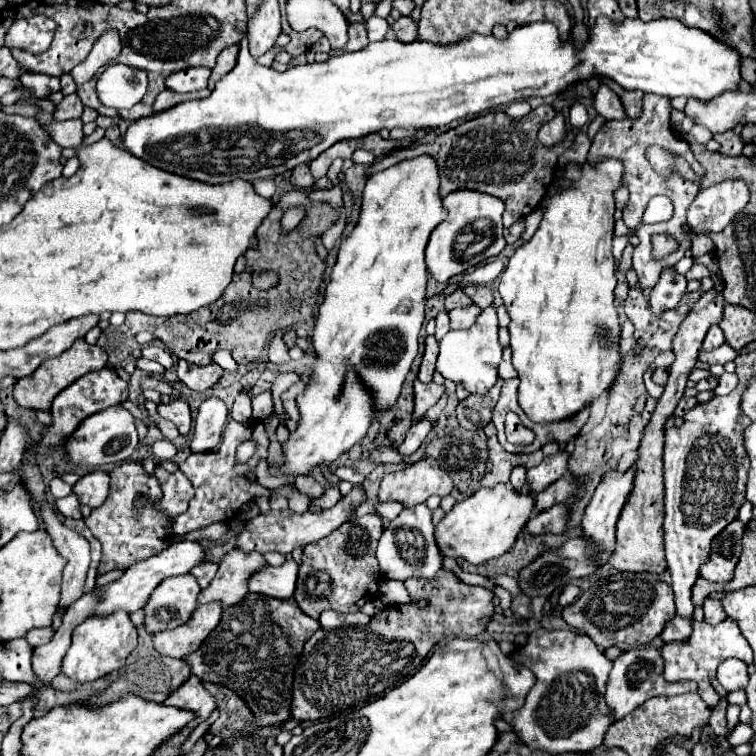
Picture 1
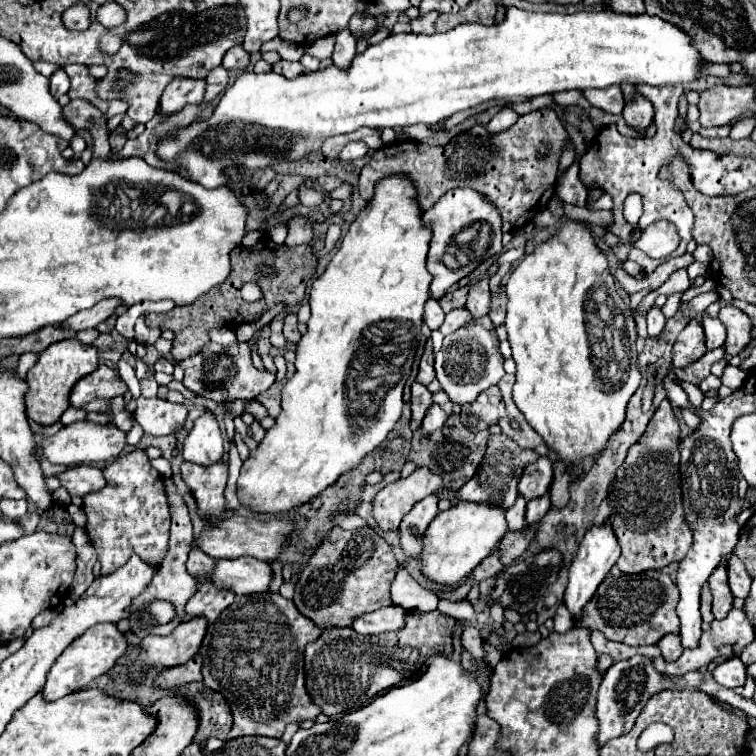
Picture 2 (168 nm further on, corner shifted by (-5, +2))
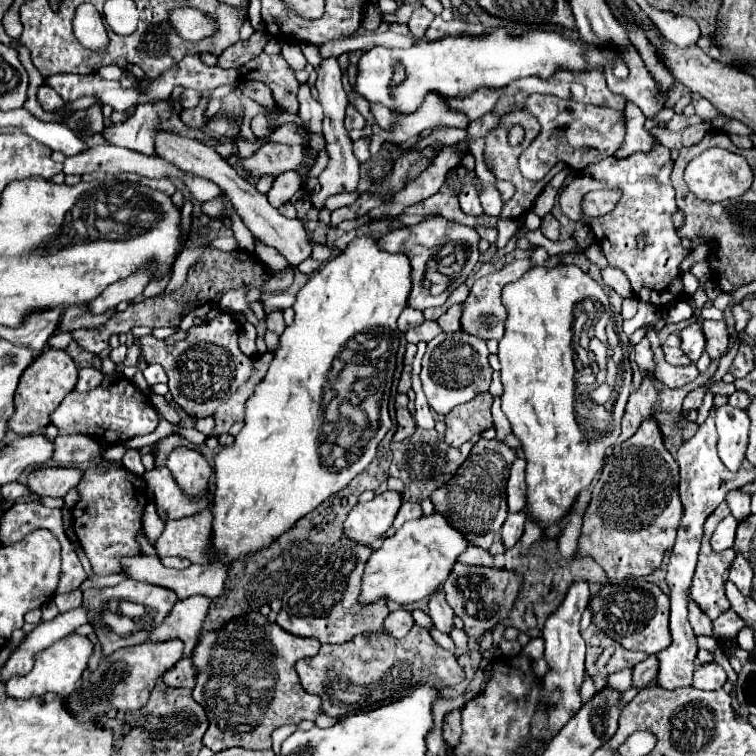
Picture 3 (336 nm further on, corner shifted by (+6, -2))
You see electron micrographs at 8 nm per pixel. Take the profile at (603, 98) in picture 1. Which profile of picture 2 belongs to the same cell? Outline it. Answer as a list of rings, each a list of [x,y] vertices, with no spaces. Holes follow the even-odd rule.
[[[612,85],[608,89],[586,89],[584,95],[594,107],[598,107],[606,113],[620,115],[624,109],[624,97],[622,97],[622,91],[618,85]]]

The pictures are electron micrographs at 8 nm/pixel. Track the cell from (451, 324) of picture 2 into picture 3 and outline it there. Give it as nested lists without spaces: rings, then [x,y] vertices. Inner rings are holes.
[[[423,321],[421,325],[417,325],[417,327],[413,327],[413,329],[409,329],[407,333],[405,333],[405,339],[409,341],[409,343],[419,343],[419,341],[425,341],[425,343],[429,343],[435,335],[439,335],[441,333],[441,329],[439,329],[439,325],[435,323],[435,321]]]

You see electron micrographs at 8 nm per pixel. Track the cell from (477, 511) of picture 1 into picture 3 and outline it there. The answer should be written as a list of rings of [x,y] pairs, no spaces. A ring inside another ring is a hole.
[[[439,513],[407,521],[393,537],[383,539],[383,545],[379,549],[373,549],[361,579],[359,605],[371,605],[379,599],[387,599],[403,607],[429,597],[443,585],[457,561],[457,555],[465,549],[465,537],[457,529],[453,529]]]

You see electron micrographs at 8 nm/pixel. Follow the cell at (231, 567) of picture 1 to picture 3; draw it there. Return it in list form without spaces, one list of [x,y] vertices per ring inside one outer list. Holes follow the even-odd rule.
[[[193,595],[183,601],[177,601],[173,605],[173,609],[169,611],[169,615],[165,617],[165,621],[159,627],[151,629],[149,639],[153,643],[179,639],[185,643],[183,657],[191,657],[193,649],[197,645],[199,629],[209,611],[209,605],[211,605],[211,599],[207,599],[203,595]]]

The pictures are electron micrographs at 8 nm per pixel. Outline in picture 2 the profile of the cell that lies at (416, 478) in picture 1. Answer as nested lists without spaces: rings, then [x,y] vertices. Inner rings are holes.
[[[418,467],[406,479],[400,477],[398,481],[386,485],[378,491],[374,499],[372,515],[382,531],[398,529],[402,517],[424,497],[436,493],[442,485],[442,479],[436,477],[430,469]]]

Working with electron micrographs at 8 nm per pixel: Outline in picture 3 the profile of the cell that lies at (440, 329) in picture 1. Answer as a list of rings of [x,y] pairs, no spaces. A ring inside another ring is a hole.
[[[405,307],[403,313],[401,313],[399,319],[397,319],[397,327],[399,327],[399,331],[407,331],[407,329],[411,329],[411,327],[421,325],[423,321],[425,321],[425,319],[423,319],[423,313],[421,313],[421,311],[415,311],[415,309],[411,309],[411,307]]]

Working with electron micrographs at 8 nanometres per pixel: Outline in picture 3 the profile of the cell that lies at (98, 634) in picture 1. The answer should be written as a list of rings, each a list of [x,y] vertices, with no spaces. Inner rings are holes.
[[[83,635],[65,637],[65,641],[57,641],[57,645],[51,645],[49,649],[45,649],[45,653],[37,653],[37,661],[27,675],[23,677],[17,675],[5,681],[5,693],[13,699],[29,699],[33,695],[45,695],[45,693],[67,697],[81,679],[81,673],[85,671],[91,653],[93,653],[93,643],[87,637]]]

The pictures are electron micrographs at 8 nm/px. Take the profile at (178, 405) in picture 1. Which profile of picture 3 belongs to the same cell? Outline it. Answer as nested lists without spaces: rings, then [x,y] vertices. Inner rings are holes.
[[[121,379],[107,387],[99,385],[87,393],[71,391],[57,411],[53,411],[51,423],[59,429],[59,435],[87,435],[97,439],[101,445],[113,445],[125,443],[135,435],[147,435],[155,431],[159,415],[141,389],[137,389],[131,381]]]

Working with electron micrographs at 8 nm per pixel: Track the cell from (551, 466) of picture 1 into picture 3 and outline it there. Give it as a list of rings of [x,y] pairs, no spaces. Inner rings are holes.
[[[517,457],[511,467],[511,475],[507,481],[507,503],[509,513],[523,511],[525,507],[525,459]]]

